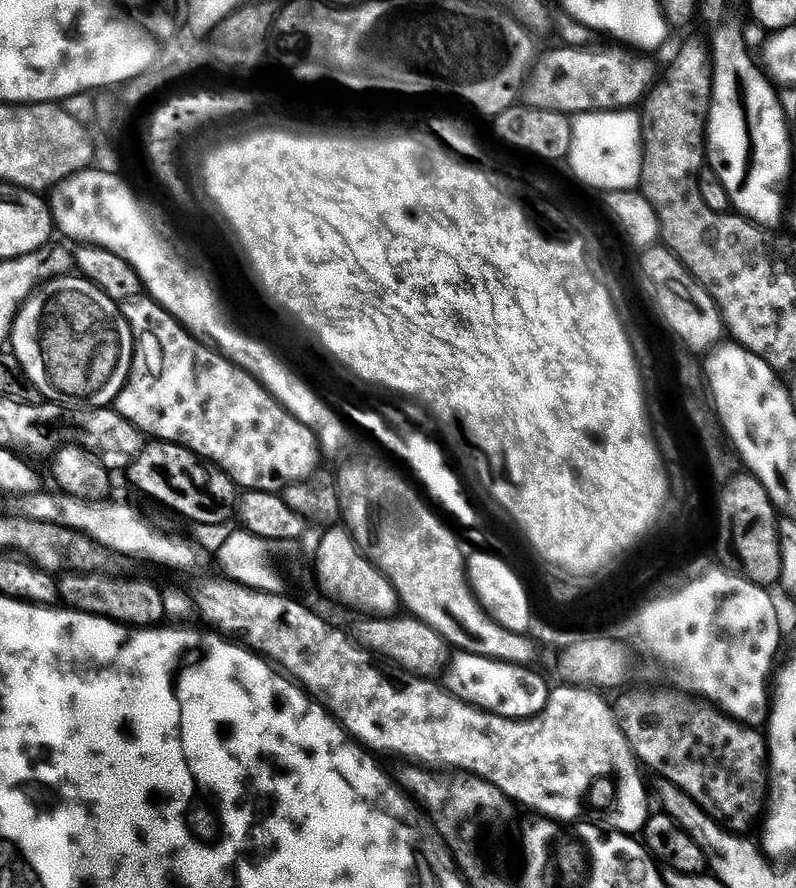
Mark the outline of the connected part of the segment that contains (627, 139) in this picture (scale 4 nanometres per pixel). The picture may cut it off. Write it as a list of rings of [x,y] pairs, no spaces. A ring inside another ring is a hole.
[[[632,110],[579,113],[572,120],[572,145],[566,164],[572,167],[580,184],[598,187],[601,192],[639,189],[644,165],[644,125],[641,117]]]

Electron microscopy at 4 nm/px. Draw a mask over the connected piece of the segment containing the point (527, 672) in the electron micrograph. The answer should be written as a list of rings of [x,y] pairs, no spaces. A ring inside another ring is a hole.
[[[457,651],[455,655],[453,660],[451,657],[447,661],[442,684],[467,704],[481,708],[483,712],[504,716],[507,720],[531,720],[548,705],[550,684],[547,684],[538,673],[531,672],[531,667],[482,658],[469,652]]]

